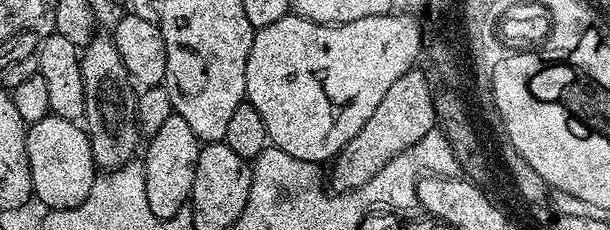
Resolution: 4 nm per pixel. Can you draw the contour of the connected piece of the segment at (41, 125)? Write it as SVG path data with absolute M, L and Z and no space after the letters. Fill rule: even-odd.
M50 114L28 125L25 141L34 197L41 199L54 213L65 214L71 208L78 208L91 194L91 186L99 174L97 165L93 163L89 137L85 135L84 127Z

